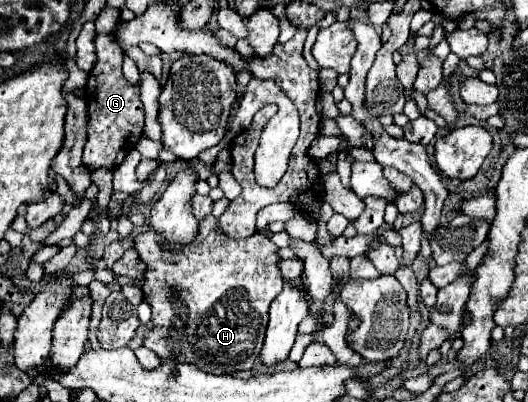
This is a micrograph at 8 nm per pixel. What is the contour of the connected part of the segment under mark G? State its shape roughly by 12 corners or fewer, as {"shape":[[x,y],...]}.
{"shape":[[113,34],[95,36],[85,86],[89,172],[113,170],[143,134],[139,84]]}

